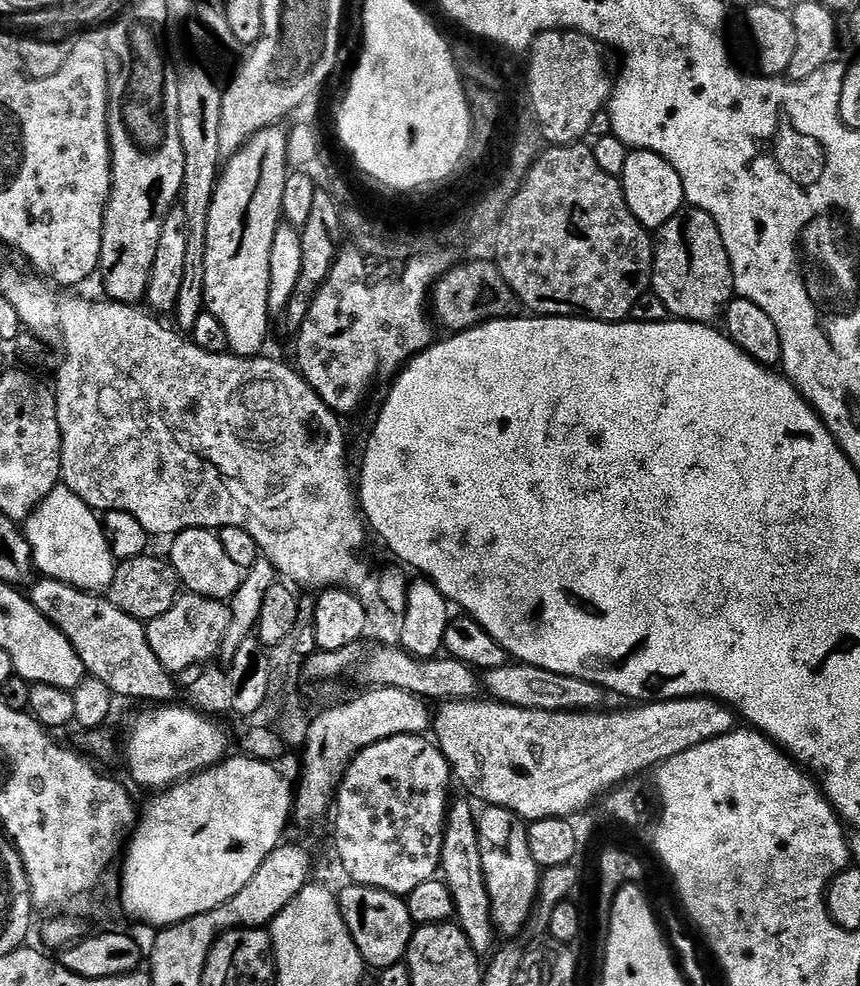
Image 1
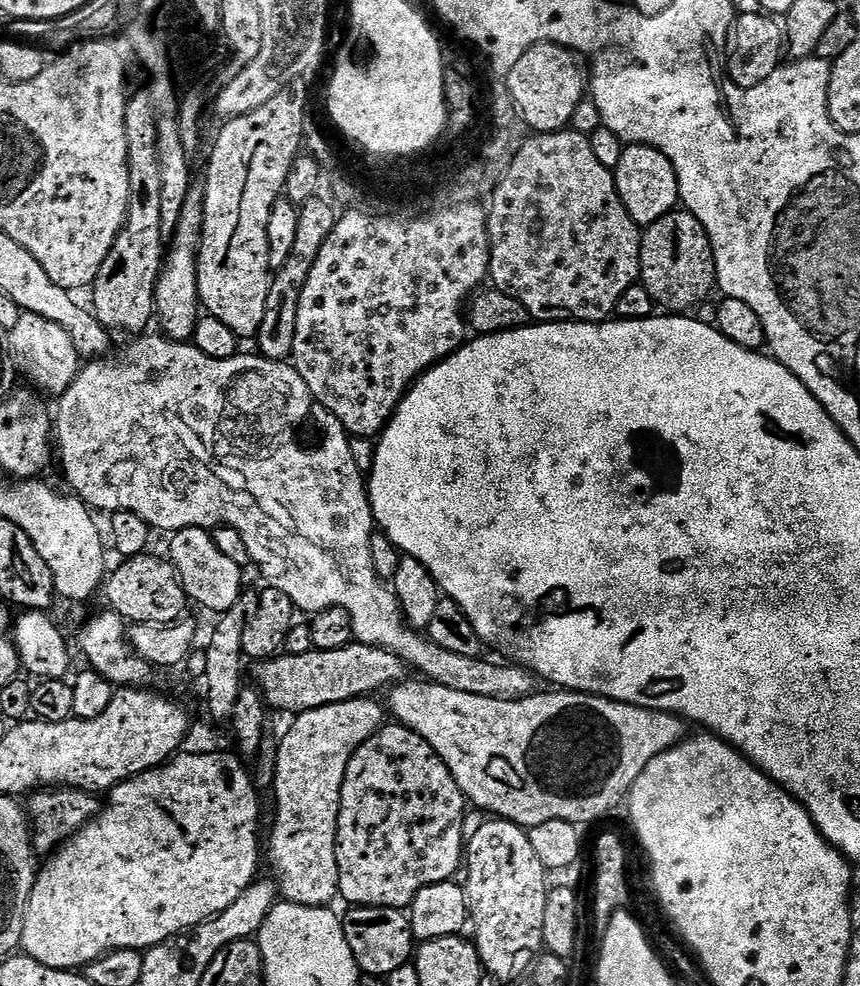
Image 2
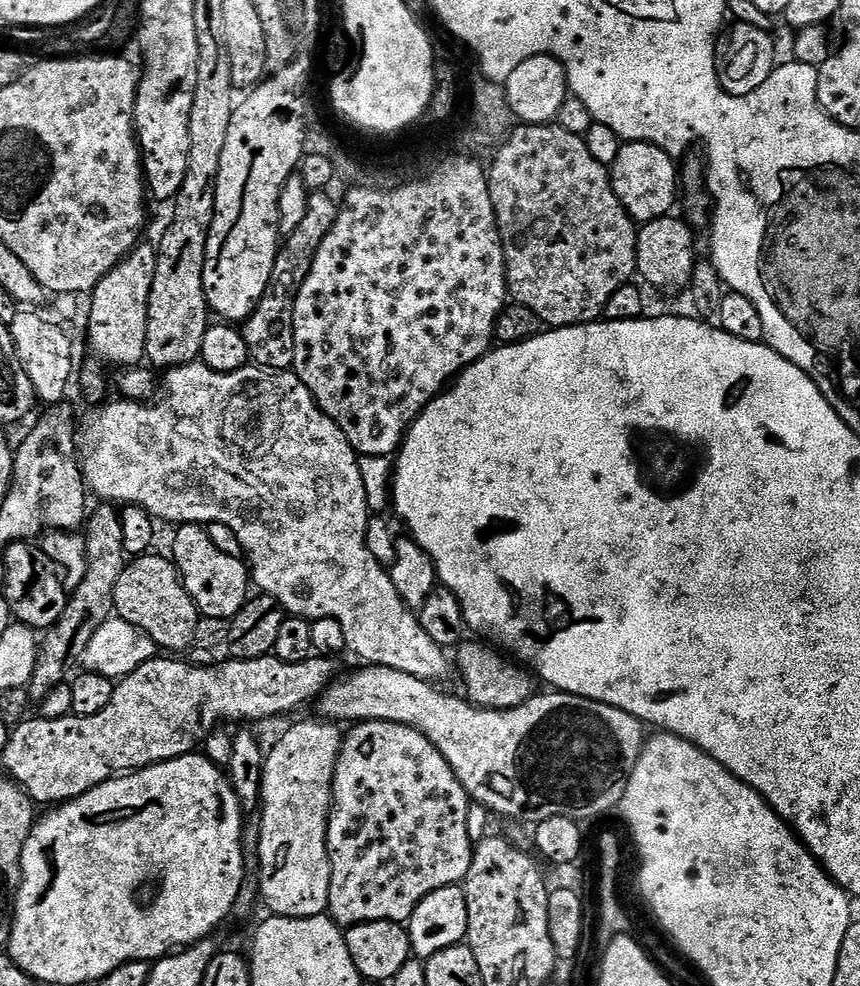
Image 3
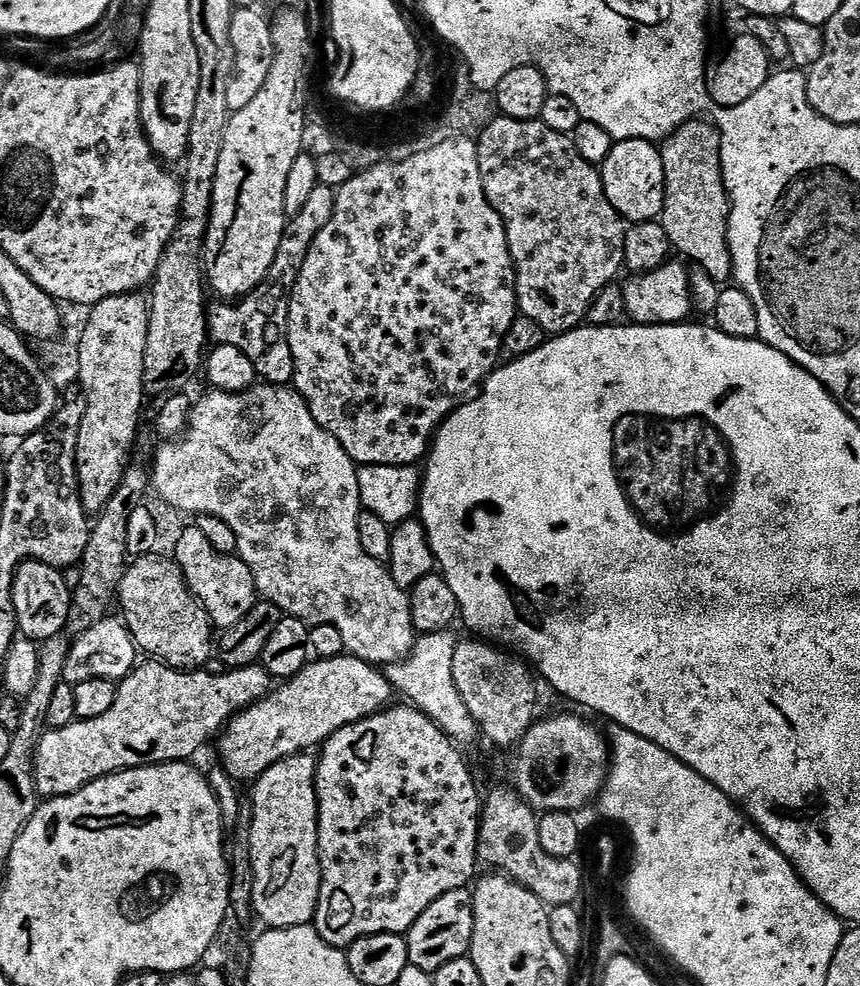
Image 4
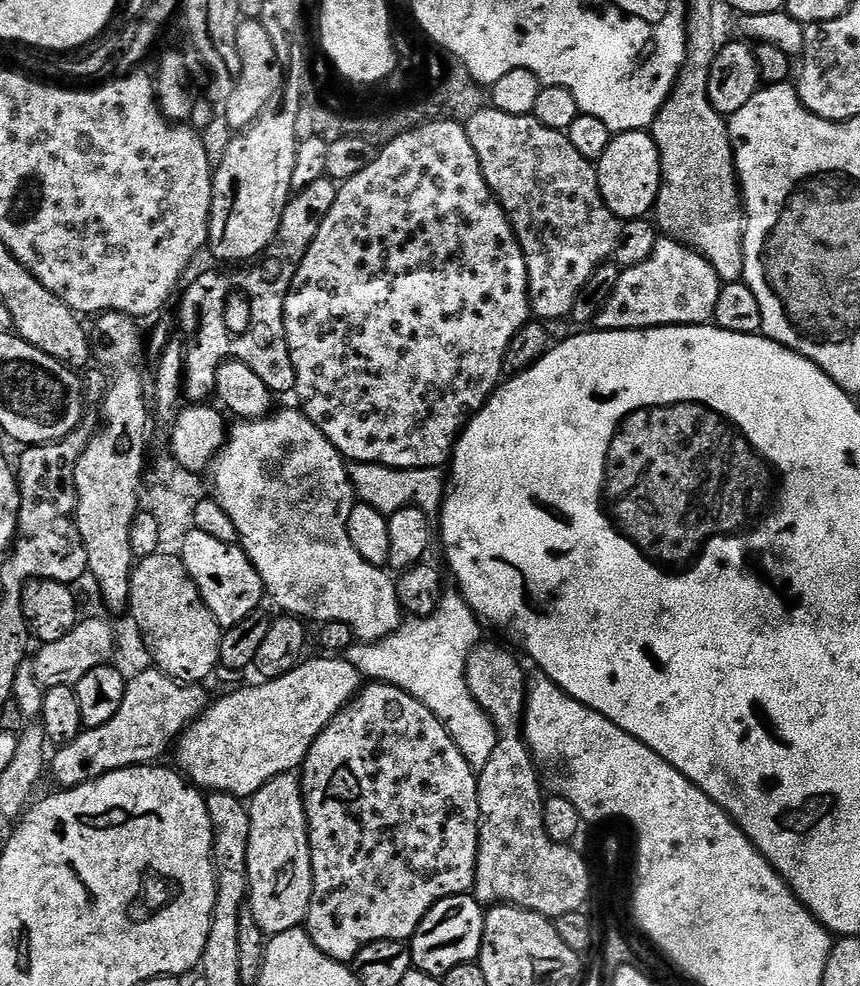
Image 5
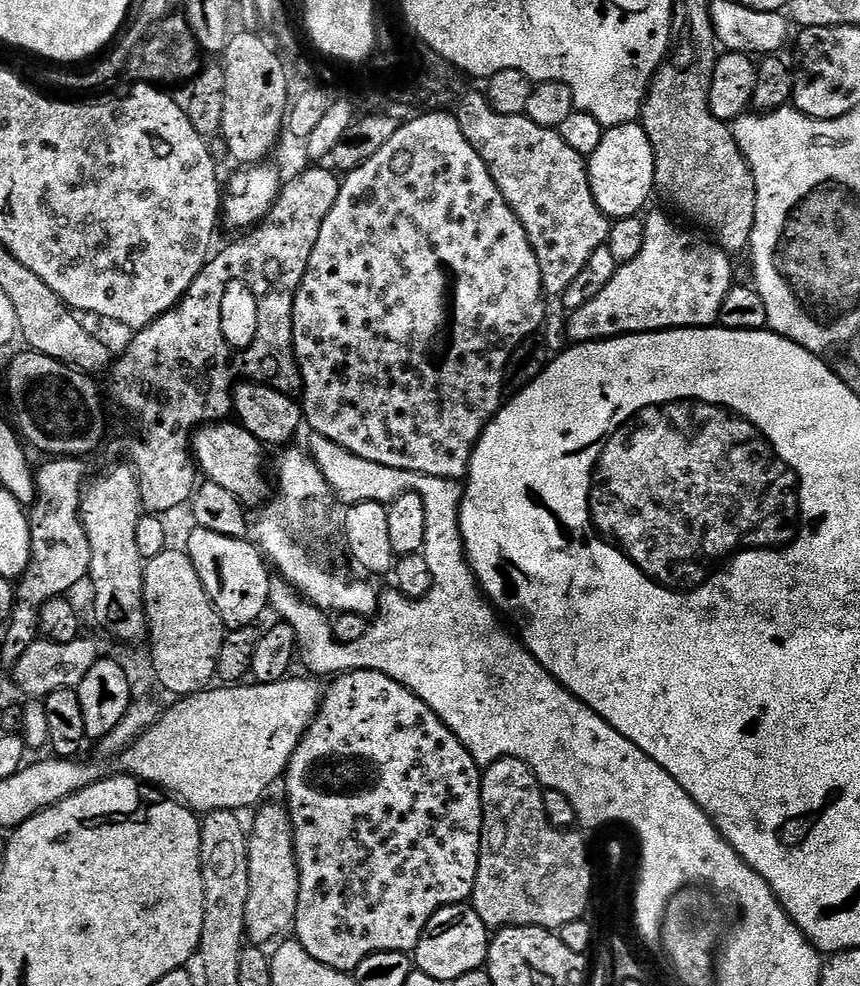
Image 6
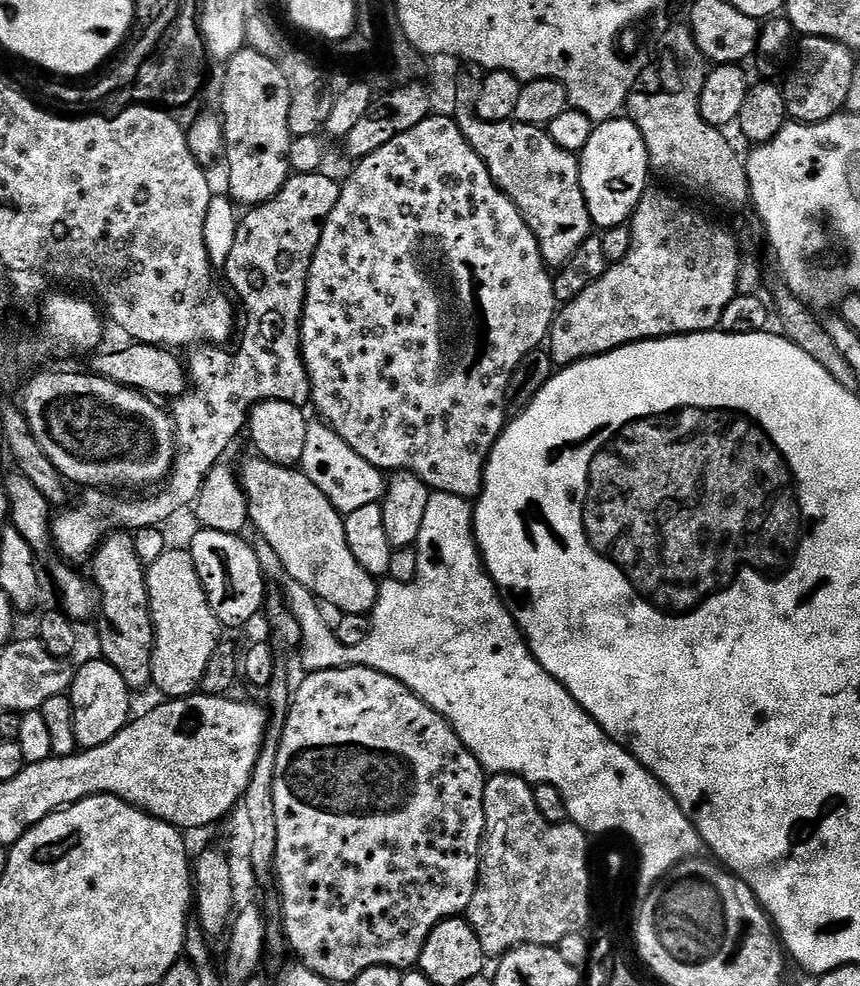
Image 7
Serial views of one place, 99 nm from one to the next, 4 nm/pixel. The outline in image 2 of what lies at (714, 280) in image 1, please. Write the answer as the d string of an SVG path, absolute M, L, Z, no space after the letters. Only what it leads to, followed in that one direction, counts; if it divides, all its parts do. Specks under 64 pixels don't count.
M687 210L667 212L658 222L647 225L640 237L639 283L661 309L672 314L684 314L696 308L717 287L716 258L712 242L702 222Z

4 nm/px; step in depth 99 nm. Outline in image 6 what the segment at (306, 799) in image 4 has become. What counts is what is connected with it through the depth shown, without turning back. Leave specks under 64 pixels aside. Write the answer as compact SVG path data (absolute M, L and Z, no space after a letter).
M261 803L257 807L254 830L247 837L250 894L246 898L246 936L256 946L268 946L268 943L271 945L277 938L285 935L283 932L287 928L289 931L295 925L300 889L296 847L292 837L292 819L283 803L268 803Z

